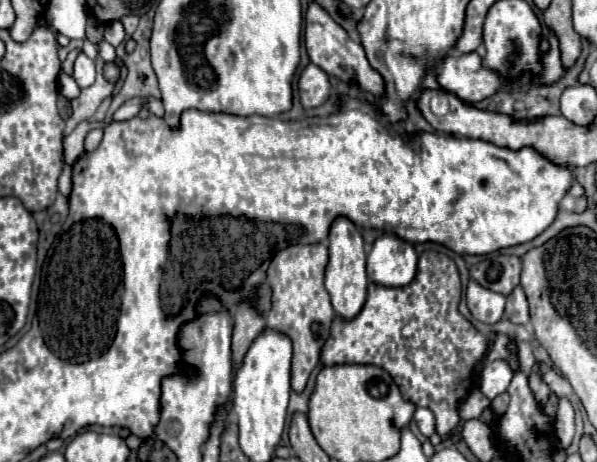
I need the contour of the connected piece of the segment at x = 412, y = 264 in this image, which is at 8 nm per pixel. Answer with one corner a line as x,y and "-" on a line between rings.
395,234
375,240
367,256
367,276
381,286
407,286
417,272
417,252
411,242

